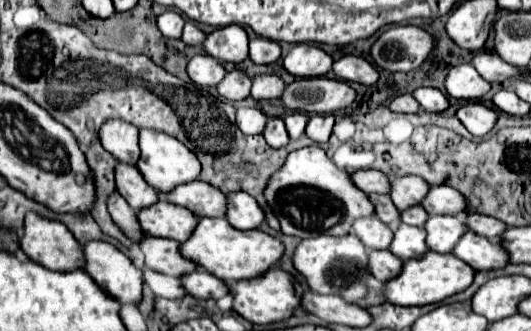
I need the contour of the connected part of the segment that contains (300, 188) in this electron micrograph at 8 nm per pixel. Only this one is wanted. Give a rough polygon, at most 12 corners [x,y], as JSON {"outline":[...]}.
{"outline":[[321,147],[293,151],[265,199],[293,237],[347,235],[373,203]]}

